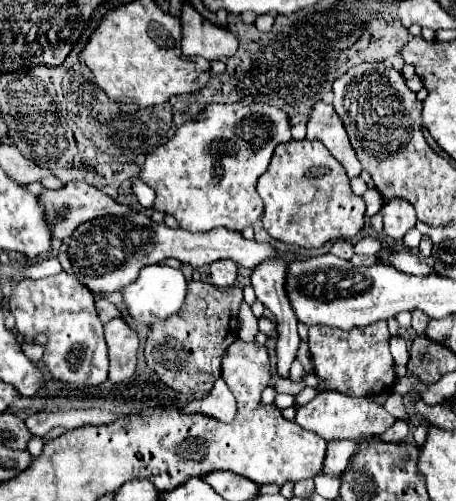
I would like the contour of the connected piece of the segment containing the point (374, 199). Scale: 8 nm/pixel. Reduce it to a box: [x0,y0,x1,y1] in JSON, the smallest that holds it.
[362,187,382,215]

